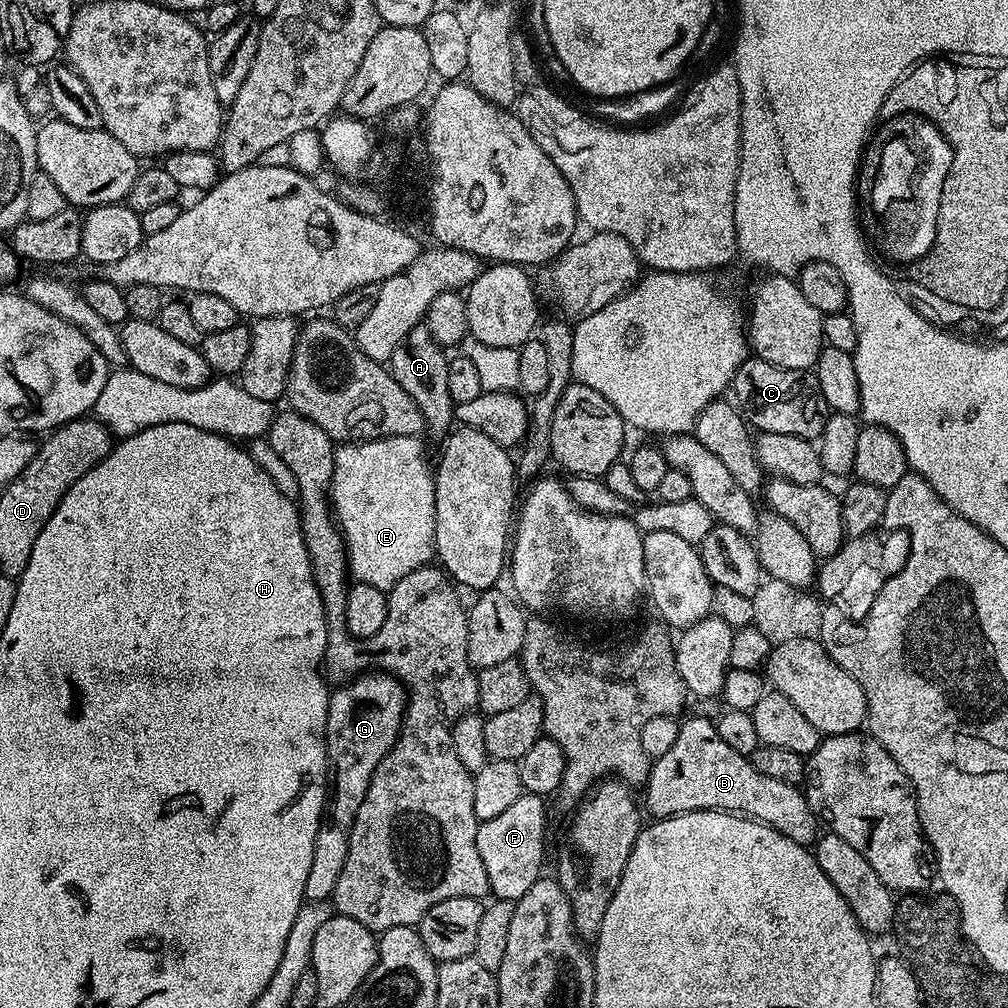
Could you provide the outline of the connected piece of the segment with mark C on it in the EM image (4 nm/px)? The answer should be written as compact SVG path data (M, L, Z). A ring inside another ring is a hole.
M749 358L742 362L742 366L734 374L730 385L734 403L740 409L745 420L757 433L769 432L770 434L790 434L794 438L819 441L820 435L830 415L830 409L826 398L822 398L822 386L818 386L818 378L812 370L790 370L779 368L770 362L759 358Z

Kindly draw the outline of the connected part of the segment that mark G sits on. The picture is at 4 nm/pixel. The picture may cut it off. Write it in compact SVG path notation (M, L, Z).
M372 670L361 674L347 686L331 693L328 698L328 717L324 741L328 744L328 771L330 773L330 791L326 796L324 818L314 838L314 862L310 862L310 874L306 874L305 901L328 900L334 894L334 886L338 886L338 878L342 875L342 866L346 866L346 854L350 850L350 830L354 826L354 818L358 814L358 806L362 806L362 798L366 798L366 790L370 786L370 778L374 770L386 758L386 754L394 746L400 736L400 728L404 724L404 709L408 707L408 693L403 684L395 676L383 671Z

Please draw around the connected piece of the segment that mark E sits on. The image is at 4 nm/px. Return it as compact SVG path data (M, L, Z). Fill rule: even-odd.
M383 436L377 440L344 442L335 449L334 474L330 489L332 515L344 538L347 571L361 584L390 590L406 574L431 565L436 551L436 478L430 460L424 457L421 441L414 436Z

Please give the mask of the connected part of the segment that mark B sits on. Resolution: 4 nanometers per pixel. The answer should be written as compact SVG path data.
M704 716L690 717L677 730L672 745L660 757L655 757L643 792L643 807L646 812L648 807L652 818L677 816L680 812L731 812L759 820L778 830L778 834L786 834L786 838L805 846L815 845L818 839L816 814L803 791L795 784L758 774L751 759L738 754L738 750L730 750L718 738L715 723Z

